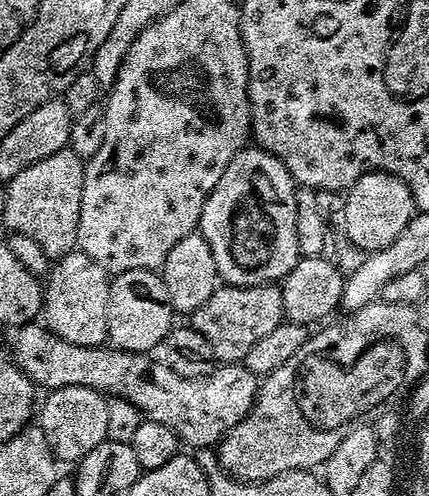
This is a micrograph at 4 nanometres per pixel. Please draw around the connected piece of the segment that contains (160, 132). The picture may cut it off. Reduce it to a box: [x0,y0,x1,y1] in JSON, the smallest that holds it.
[78,58,253,276]

